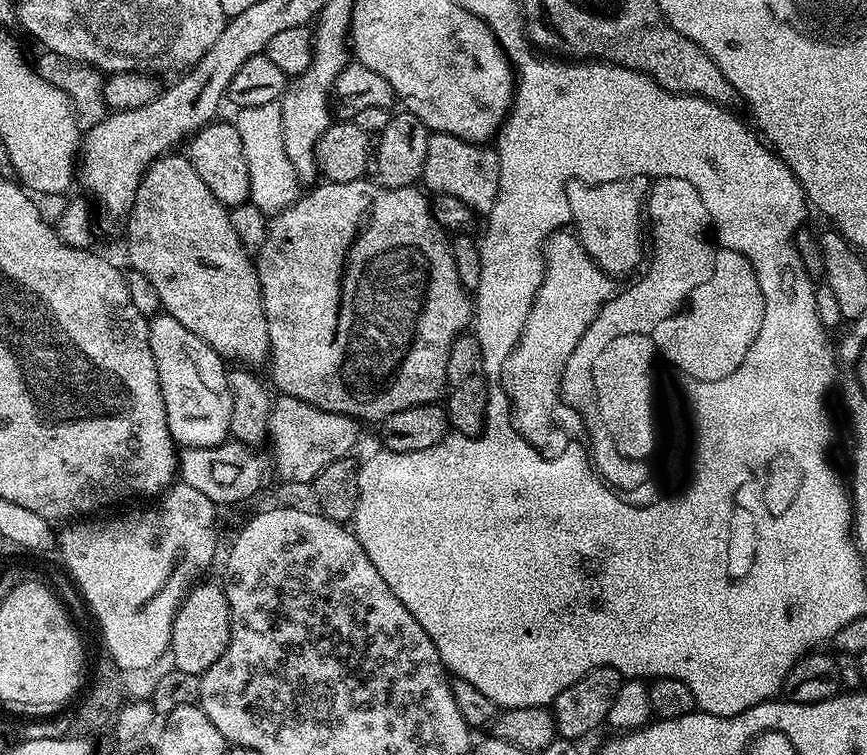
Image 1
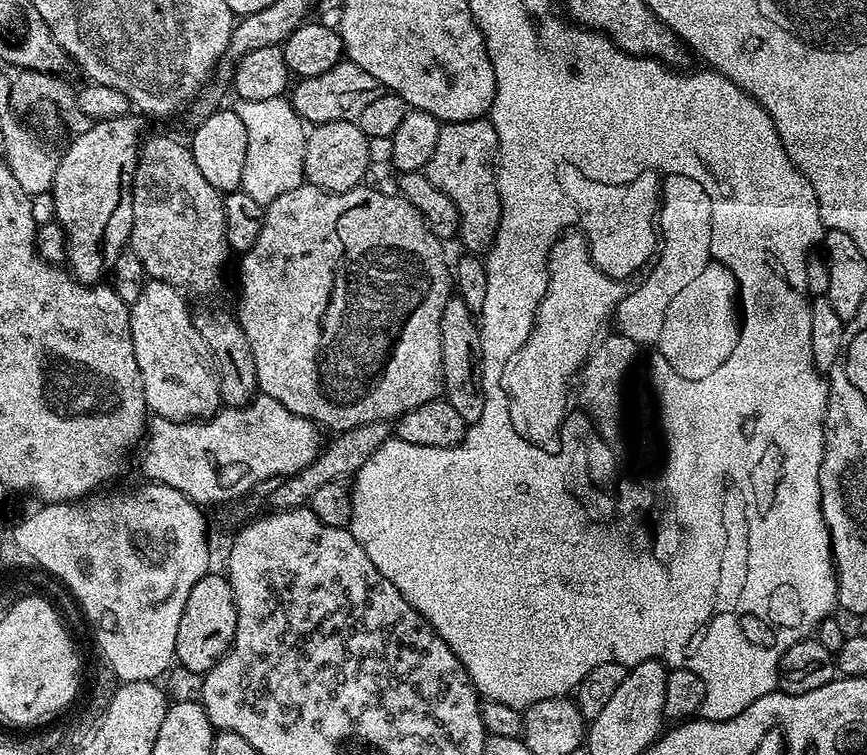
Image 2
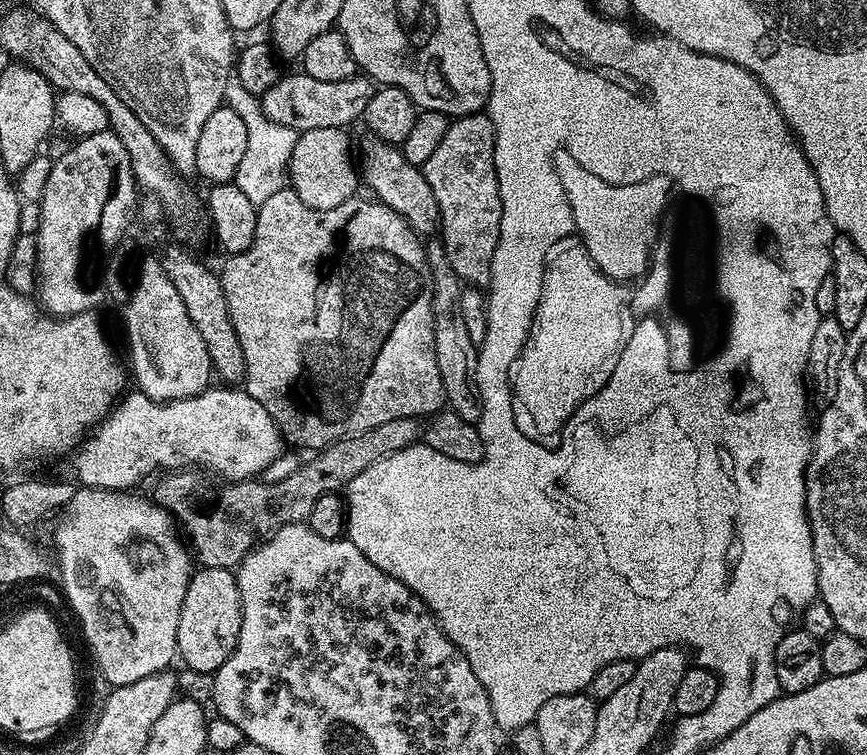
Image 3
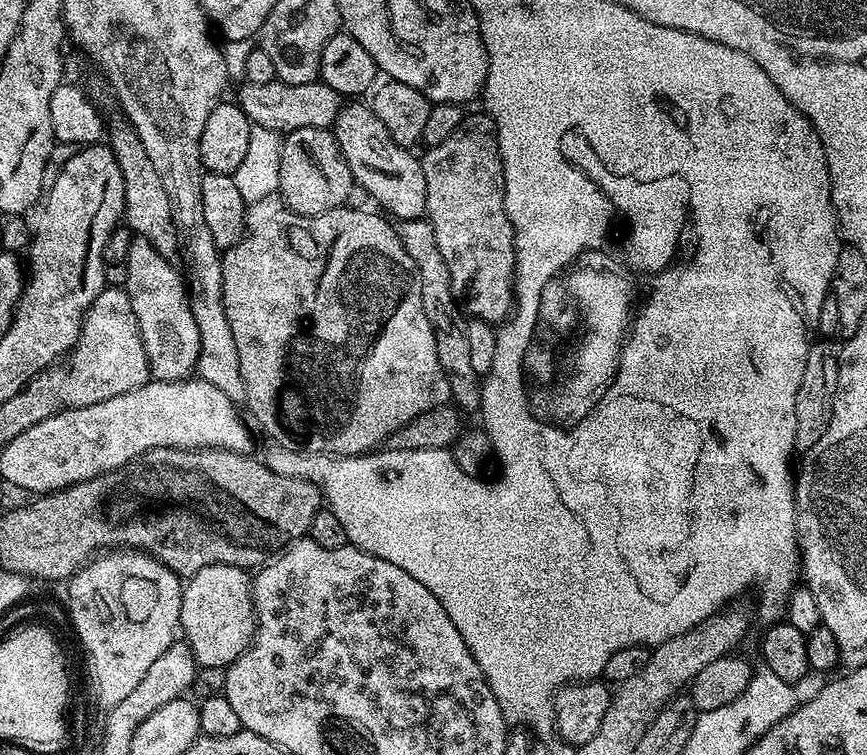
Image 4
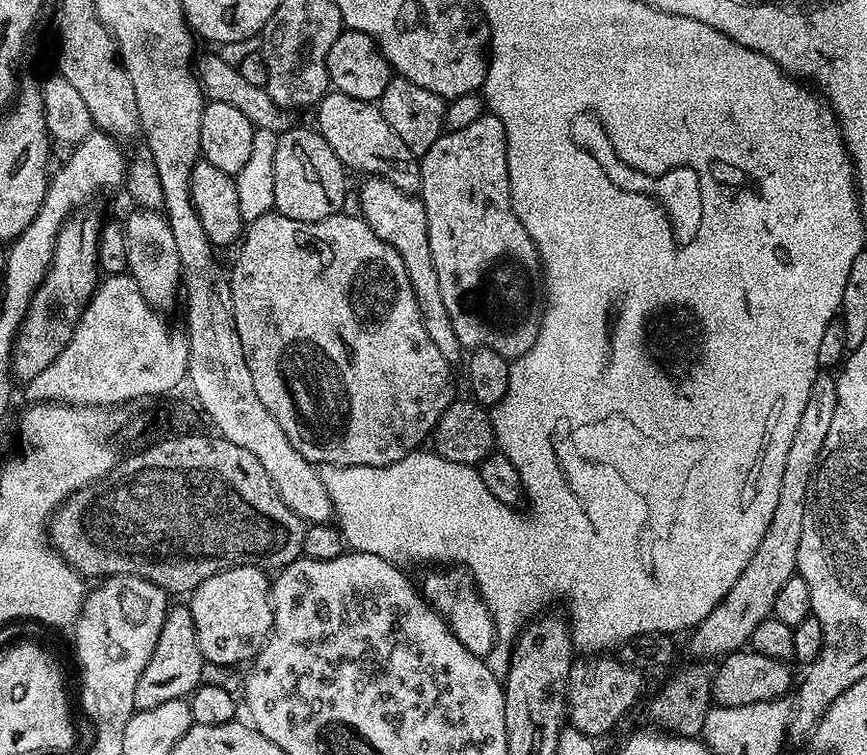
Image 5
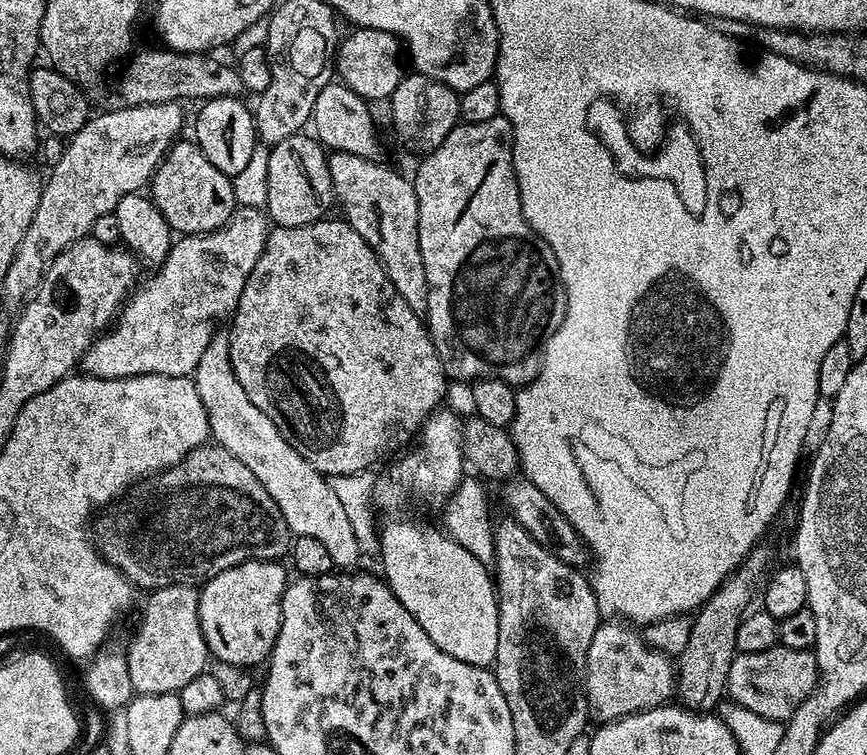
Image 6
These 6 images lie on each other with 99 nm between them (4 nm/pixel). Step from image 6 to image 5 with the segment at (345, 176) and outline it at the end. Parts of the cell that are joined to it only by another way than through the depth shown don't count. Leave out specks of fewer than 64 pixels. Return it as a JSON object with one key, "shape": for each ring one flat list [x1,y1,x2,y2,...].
{"shape":[[377,176,367,177,360,188,359,215,402,258,406,265,406,274,410,274,410,282,414,286,414,294,418,298,420,311,424,313,426,334,434,338,434,346,442,350,448,361,456,362,462,355,462,349,454,334,454,326,450,326,450,318,446,310,446,302,442,302,442,289,438,286,438,270,434,268,434,254,430,254,430,234,426,226,426,210,419,195,398,190,392,182,386,182]]}

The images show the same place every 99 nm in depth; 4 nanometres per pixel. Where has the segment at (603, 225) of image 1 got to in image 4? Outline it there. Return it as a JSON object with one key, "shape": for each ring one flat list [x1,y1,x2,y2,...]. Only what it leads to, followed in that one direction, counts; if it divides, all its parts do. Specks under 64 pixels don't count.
{"shape":[[587,139,569,140,563,153,572,165,580,167,596,185,600,186,600,189,612,199,614,208,622,206,632,218,634,224,634,232,630,238,632,262,640,268,658,268,664,264,671,256,680,220,684,214,684,202,689,199,689,186,686,180,680,176,671,176,642,182,632,178,615,177,598,162,598,154]]}

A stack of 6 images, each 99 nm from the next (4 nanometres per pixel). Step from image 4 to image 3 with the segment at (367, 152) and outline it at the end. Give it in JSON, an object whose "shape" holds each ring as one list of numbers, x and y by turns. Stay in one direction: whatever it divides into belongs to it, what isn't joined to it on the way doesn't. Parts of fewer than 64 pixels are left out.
{"shape":[[372,142,368,153,362,160,362,180,376,191,375,199,379,203,390,206,415,230,421,238,432,238,440,230,440,211,438,202,434,202,434,190,430,190,430,182,426,182,423,171,404,157,403,151,395,144]]}

